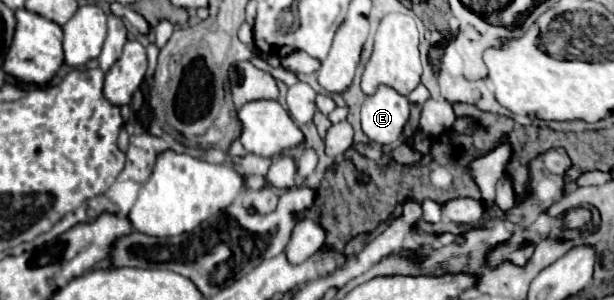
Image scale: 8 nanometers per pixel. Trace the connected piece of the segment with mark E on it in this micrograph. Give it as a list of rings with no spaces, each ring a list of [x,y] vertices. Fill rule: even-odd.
[[[378,86],[362,104],[362,130],[378,144],[394,144],[410,116],[410,102],[390,86]]]

